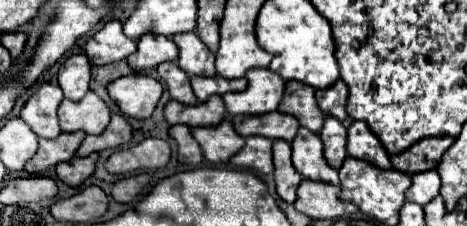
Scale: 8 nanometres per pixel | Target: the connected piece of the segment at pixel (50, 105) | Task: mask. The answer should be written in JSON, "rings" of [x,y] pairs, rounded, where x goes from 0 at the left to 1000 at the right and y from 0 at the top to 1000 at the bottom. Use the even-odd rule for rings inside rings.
{"rings":[[[96,363],[84,398],[58,442],[45,487],[45,522],[62,549],[62,566],[88,611],[122,611],[131,593],[122,478],[135,442],[135,407],[126,381]]]}

